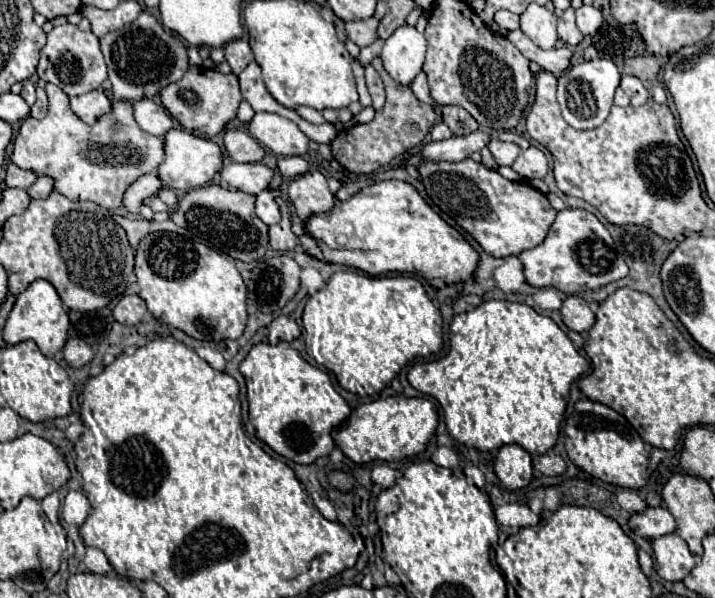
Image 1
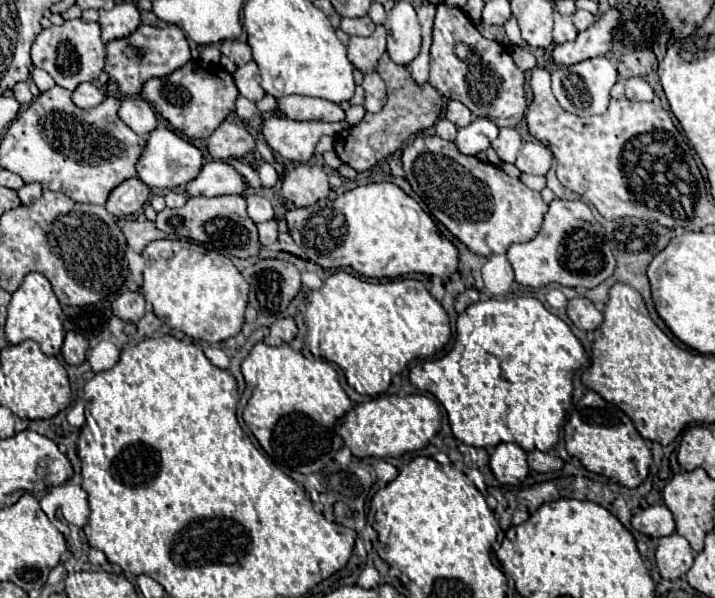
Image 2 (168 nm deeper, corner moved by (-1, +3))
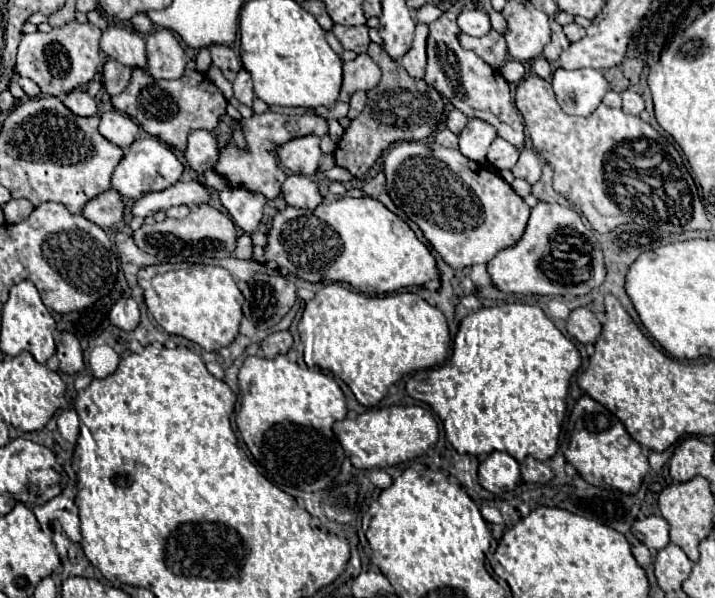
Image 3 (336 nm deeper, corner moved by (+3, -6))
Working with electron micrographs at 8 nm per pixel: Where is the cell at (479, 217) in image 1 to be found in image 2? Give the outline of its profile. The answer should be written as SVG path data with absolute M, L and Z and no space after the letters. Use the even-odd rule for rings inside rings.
M417 136L411 144L403 148L401 160L405 168L405 178L411 182L413 190L421 196L421 200L429 206L431 214L475 254L505 254L511 244L529 242L537 236L537 230L541 230L545 210L549 210L549 204L541 198L541 194L527 188L519 178L507 176L501 168L489 162L481 162L475 156L461 154L453 142L445 142L437 136Z

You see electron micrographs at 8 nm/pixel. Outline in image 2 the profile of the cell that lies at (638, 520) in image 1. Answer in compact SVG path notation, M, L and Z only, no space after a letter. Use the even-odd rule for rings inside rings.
M655 504L645 510L639 510L631 518L631 526L649 538L661 538L675 532L675 520L667 506Z

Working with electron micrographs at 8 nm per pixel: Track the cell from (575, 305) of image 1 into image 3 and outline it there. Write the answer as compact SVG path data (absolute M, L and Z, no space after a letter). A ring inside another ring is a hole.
M587 307L575 309L567 319L567 331L583 345L593 345L601 335L601 323Z

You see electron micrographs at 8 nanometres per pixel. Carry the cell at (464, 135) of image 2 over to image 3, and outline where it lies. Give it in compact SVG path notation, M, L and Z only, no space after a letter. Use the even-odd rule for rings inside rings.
M471 119L459 135L459 151L471 161L485 163L487 149L495 137L497 137L497 131L493 125L481 119Z

